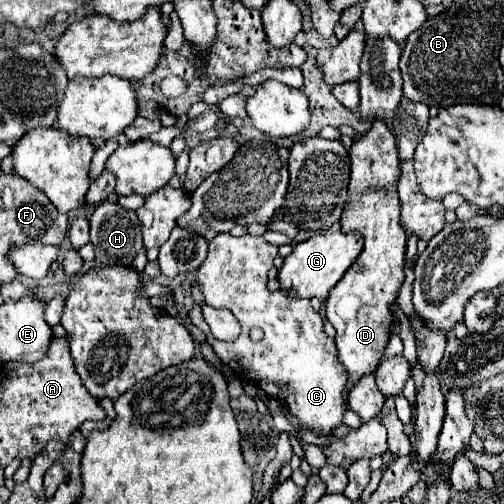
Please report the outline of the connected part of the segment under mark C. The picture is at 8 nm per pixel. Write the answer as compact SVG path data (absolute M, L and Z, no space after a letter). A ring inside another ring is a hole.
M217 234L215 240L209 242L209 252L205 262L201 264L197 272L197 284L205 296L205 302L213 308L227 308L233 312L233 316L241 324L241 334L233 342L221 342L217 340L209 330L207 322L203 320L201 306L195 304L195 308L189 312L189 320L201 328L207 334L209 344L213 346L215 354L223 364L227 364L239 378L247 382L255 382L267 396L279 400L281 404L287 406L293 418L297 418L309 432L315 436L327 436L331 434L337 426L343 424L343 414L347 412L347 370L341 366L337 358L337 348L333 338L329 338L323 330L323 318L317 314L309 300L295 300L285 296L283 292L269 292L267 290L267 272L273 266L273 258L277 256L277 246L265 242L263 238L257 236L241 236L235 238L231 234ZM253 326L259 326L265 332L265 338L259 342L251 342L247 330Z

